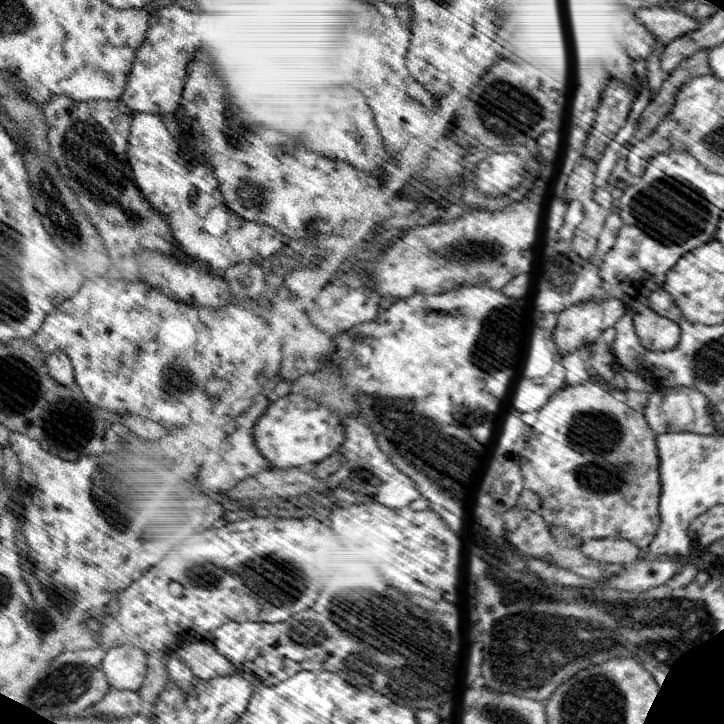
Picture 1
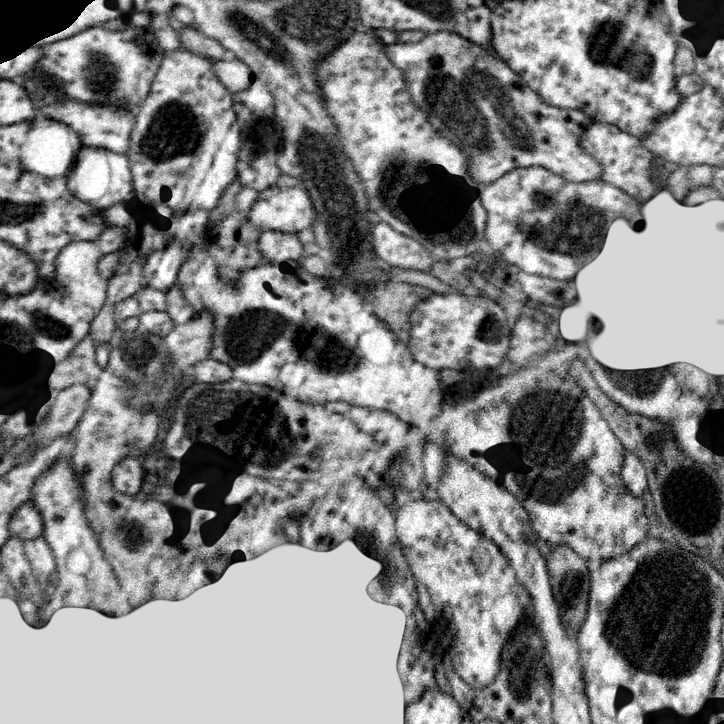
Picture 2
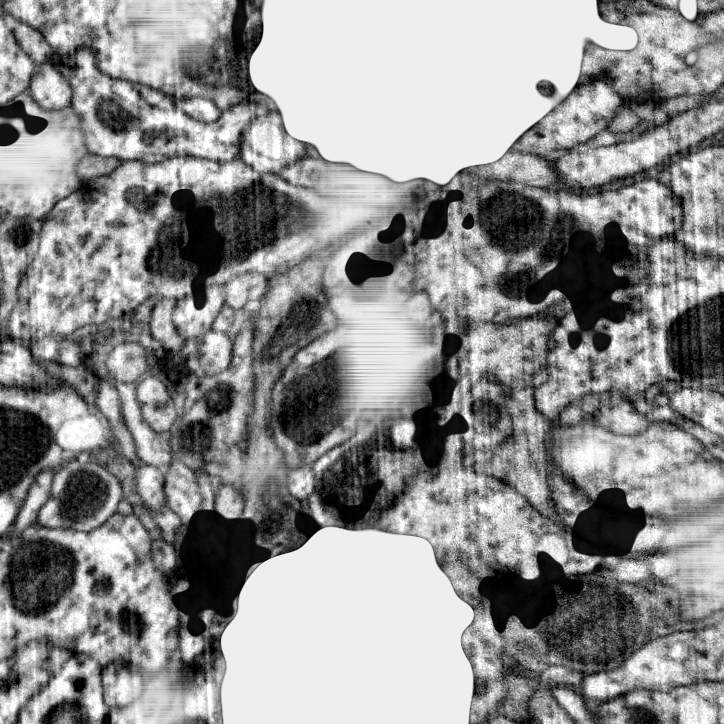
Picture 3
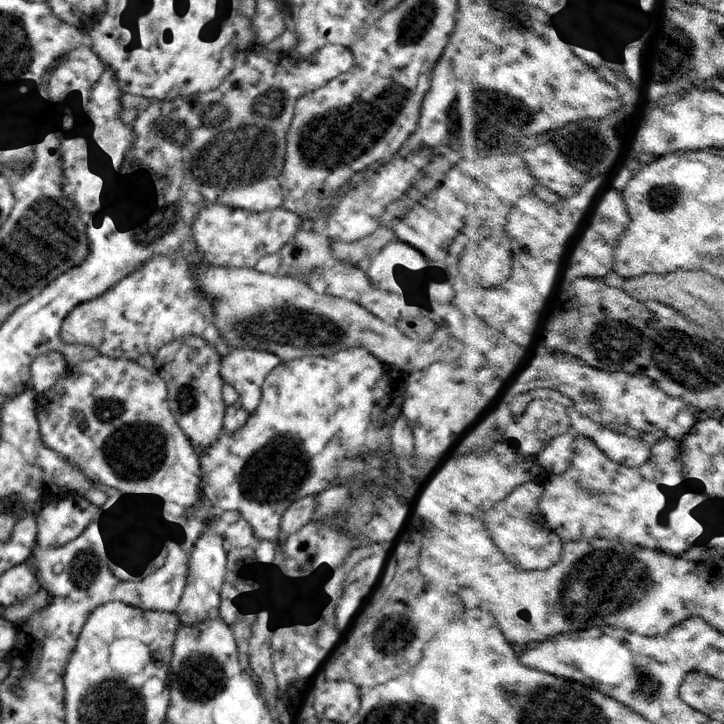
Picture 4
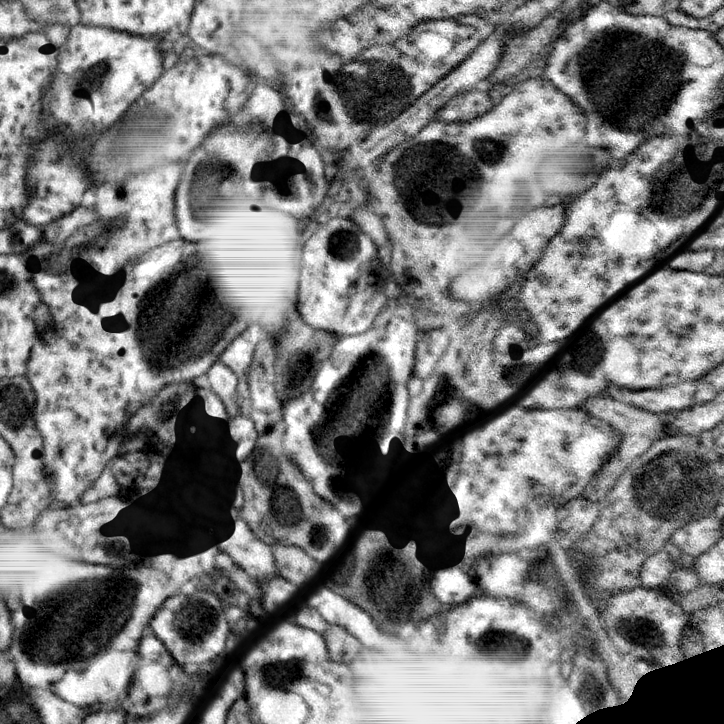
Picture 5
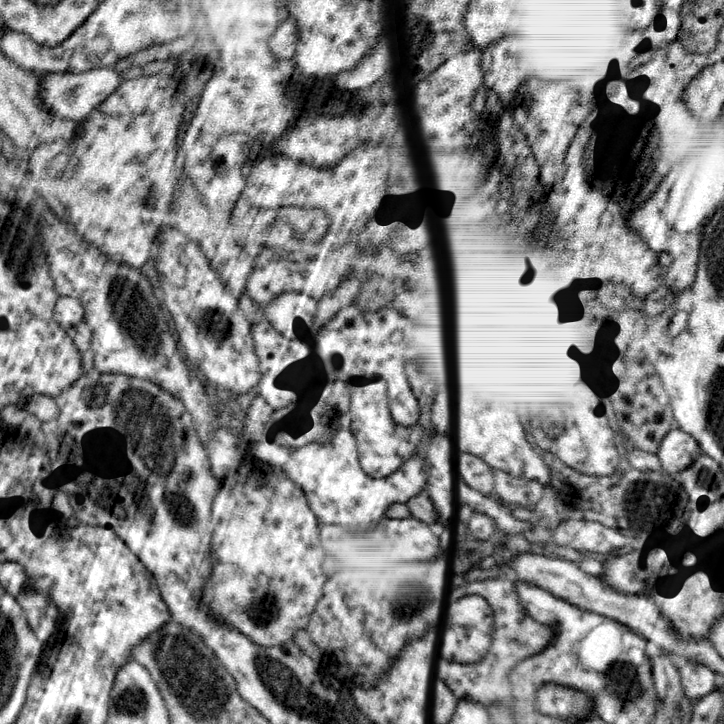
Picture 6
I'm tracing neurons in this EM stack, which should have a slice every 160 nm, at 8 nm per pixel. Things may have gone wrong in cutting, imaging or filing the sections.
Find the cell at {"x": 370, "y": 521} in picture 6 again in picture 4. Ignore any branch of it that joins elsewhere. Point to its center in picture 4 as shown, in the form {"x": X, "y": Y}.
{"x": 245, "y": 369}

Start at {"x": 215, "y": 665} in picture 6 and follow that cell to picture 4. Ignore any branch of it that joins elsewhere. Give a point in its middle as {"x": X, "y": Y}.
{"x": 44, "y": 237}

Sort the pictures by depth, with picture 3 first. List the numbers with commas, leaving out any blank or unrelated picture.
3, 5, 2, 1, 4, 6

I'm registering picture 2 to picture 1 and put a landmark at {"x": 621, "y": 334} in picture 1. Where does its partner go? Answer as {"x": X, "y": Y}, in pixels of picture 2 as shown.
{"x": 107, "y": 266}

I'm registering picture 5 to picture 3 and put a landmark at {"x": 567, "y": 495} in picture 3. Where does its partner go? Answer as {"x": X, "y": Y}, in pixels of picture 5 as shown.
{"x": 595, "y": 378}

